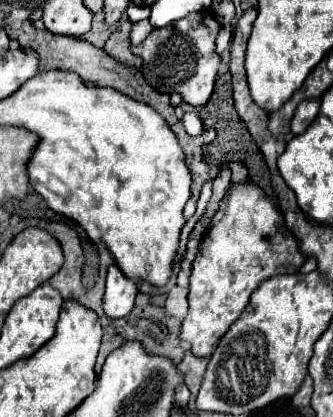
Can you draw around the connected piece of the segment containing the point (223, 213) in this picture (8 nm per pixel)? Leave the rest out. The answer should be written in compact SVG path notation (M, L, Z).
M250 181L234 185L232 191L228 191L226 197L220 201L220 209L216 211L212 219L212 227L206 231L202 239L200 255L196 255L192 263L190 293L188 293L190 307L188 307L188 315L182 321L182 329L180 329L180 339L190 343L190 351L196 357L212 355L214 345L224 337L230 325L242 315L252 291L256 291L262 281L276 277L276 275L298 273L298 269L304 265L304 255L300 253L298 245L292 245L294 241L288 241L288 235L284 233L284 229L286 227L284 227L284 221L278 209L264 195L264 191Z

